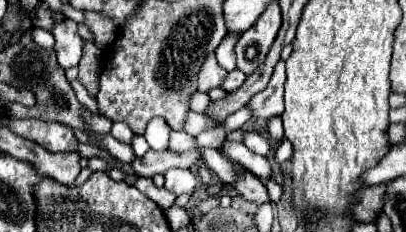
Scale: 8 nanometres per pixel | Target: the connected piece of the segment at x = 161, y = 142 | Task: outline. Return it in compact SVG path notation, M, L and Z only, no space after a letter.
M157 117L157 119L149 121L147 131L145 131L145 139L151 149L163 151L163 149L169 149L169 133L171 133L171 127L163 119Z

